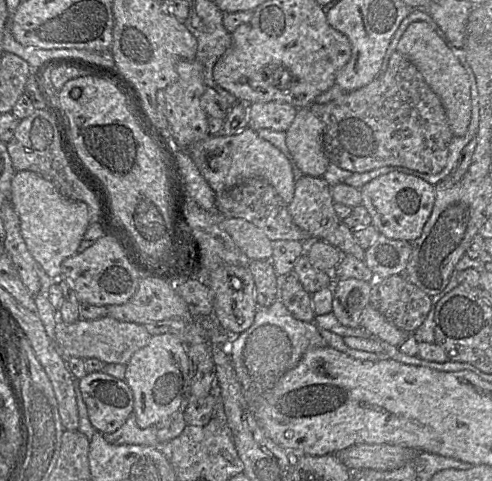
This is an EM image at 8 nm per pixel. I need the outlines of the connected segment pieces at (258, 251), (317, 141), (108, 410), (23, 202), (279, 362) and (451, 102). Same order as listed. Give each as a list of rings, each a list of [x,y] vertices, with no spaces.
[[[224,217],[219,223],[249,260],[270,260],[272,241],[256,225],[242,218]]]
[[[300,108],[285,133],[286,146],[301,172],[323,177],[330,161],[322,143],[320,119],[309,108]]]
[[[95,371],[78,379],[77,385],[92,426],[102,434],[116,431],[133,411],[133,392],[124,379]]]
[[[28,170],[15,172],[11,180],[10,201],[19,217],[27,249],[40,268],[59,284],[64,279],[61,272],[63,261],[77,253],[89,226],[87,205],[65,198],[52,182]]]
[[[276,299],[269,307],[258,307],[253,324],[241,334],[234,335],[230,344],[230,360],[246,402],[256,400],[257,397],[270,391],[287,371],[298,364],[307,350],[327,346],[326,341],[320,336],[319,330],[321,329],[314,322],[294,318],[281,299]]]
[[[416,20],[409,24],[397,48],[419,68],[427,81],[440,96],[446,109],[454,136],[463,136],[471,121],[471,83],[465,65],[452,47],[426,20]]]

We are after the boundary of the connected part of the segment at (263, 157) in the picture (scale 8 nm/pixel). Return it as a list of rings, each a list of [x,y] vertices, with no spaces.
[[[208,117],[209,136],[185,149],[215,192],[215,195],[221,194],[249,179],[259,178],[272,185],[282,200],[289,204],[294,197],[296,180],[287,157],[271,143],[260,138],[258,133],[250,127],[246,127],[235,135],[219,135],[223,124],[224,120],[222,119]]]

